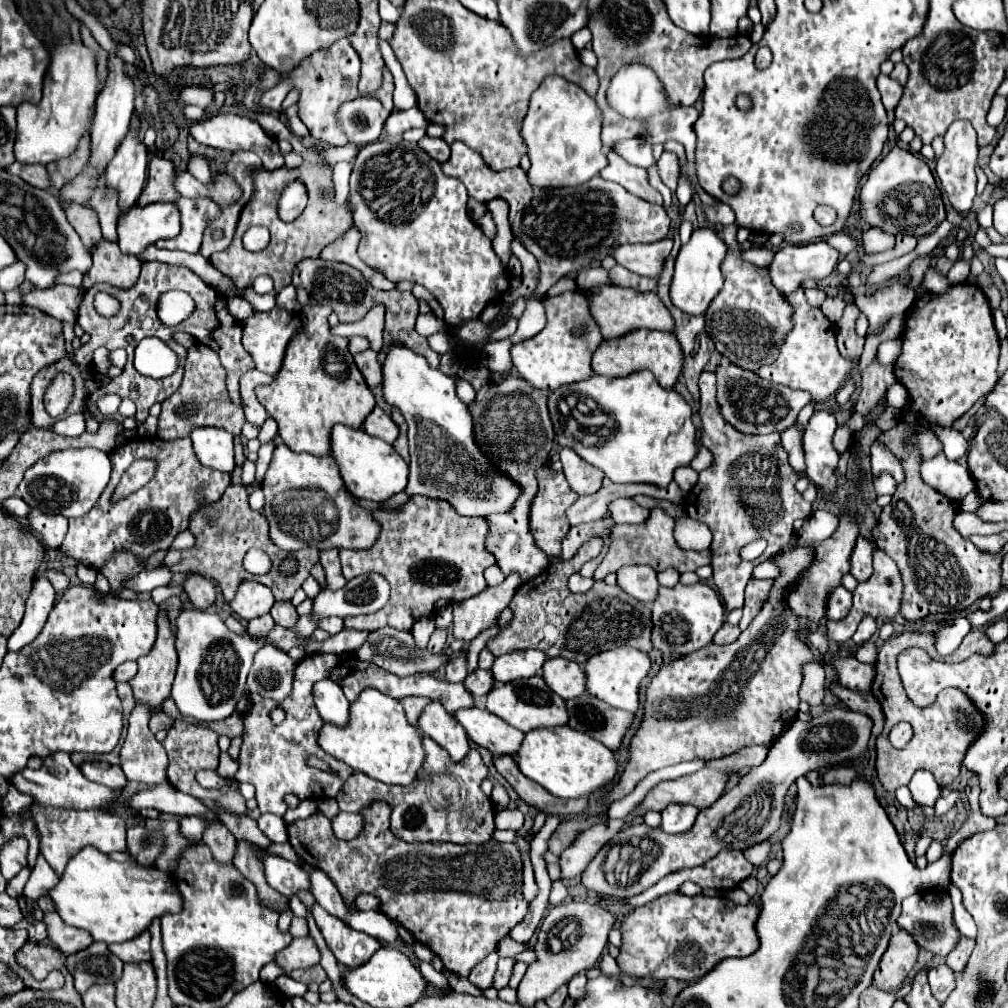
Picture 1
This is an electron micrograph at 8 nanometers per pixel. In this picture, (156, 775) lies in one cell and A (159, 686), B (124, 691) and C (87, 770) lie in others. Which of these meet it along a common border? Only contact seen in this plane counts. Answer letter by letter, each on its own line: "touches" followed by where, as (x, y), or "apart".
A: touches (144, 704)
B: touches (130, 712)
C: touches (123, 772)

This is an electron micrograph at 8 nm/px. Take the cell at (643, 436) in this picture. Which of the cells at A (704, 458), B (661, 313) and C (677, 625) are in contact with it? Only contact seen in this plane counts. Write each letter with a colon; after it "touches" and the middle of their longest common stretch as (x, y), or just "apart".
A: touches (695, 453)
B: apart
C: apart

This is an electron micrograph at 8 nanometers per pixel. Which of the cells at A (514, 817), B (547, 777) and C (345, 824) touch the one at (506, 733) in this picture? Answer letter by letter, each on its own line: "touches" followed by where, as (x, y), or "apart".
A: apart
B: touches (520, 744)
C: apart

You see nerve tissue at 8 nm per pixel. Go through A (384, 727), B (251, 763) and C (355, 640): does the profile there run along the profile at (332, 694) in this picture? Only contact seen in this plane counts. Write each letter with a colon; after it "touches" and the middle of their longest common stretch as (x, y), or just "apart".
A: touches (340, 725)
B: touches (313, 699)
C: apart

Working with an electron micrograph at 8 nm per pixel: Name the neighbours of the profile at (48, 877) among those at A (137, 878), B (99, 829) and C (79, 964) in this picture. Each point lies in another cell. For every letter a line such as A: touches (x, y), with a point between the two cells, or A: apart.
A: touches (53, 885)
B: touches (48, 864)
C: apart

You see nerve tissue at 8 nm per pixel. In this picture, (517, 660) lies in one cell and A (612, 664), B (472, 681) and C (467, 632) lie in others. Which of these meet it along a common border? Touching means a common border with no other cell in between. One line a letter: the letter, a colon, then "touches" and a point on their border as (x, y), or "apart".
A: apart
B: touches (492, 676)
C: apart

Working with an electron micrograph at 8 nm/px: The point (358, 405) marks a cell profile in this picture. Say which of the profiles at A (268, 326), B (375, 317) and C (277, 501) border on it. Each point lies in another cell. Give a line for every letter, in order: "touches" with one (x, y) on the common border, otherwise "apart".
A: touches (287, 344)
B: touches (336, 334)
C: touches (304, 452)

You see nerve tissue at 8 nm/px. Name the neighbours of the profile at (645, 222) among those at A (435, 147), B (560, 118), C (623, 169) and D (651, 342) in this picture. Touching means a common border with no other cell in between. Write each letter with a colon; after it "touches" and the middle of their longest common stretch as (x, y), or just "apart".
A: touches (450, 154)
B: touches (556, 186)
C: touches (629, 191)
D: apart

